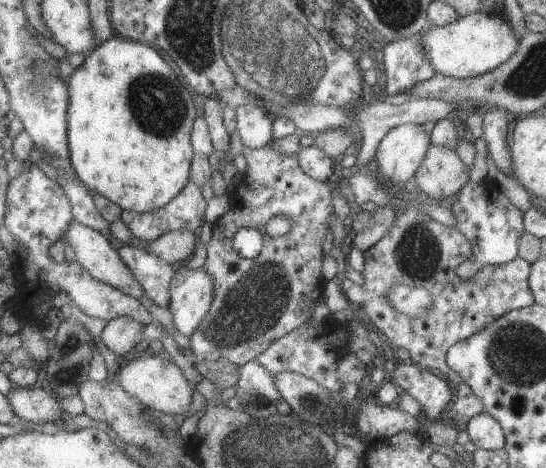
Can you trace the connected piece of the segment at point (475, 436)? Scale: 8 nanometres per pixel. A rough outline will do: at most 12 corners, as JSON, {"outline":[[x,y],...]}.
{"outline":[[488,414],[470,418],[466,432],[476,449],[505,446],[500,424]]}

